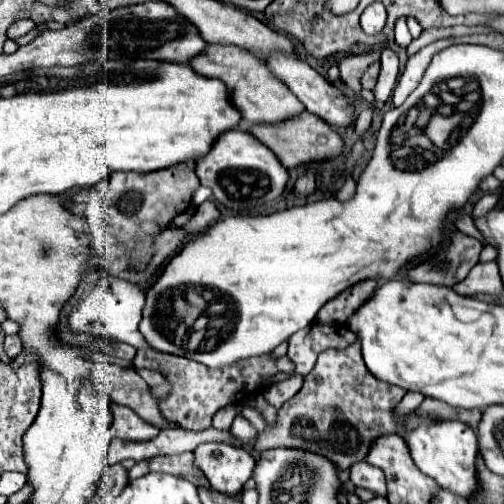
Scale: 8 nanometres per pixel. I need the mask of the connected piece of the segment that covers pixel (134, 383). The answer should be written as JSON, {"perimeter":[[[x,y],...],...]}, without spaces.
{"perimeter":[[[96,364],[92,374],[92,386],[98,392],[106,392],[116,404],[132,408],[140,418],[152,422],[160,429],[178,426],[162,418],[156,400],[150,396],[148,384],[132,368],[120,368],[116,364]]]}

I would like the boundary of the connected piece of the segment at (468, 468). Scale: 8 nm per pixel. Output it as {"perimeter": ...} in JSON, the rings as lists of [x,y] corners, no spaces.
{"perimeter":[[[444,420],[444,422],[422,422],[414,432],[406,436],[410,446],[410,454],[414,464],[434,478],[442,488],[470,500],[480,490],[478,476],[476,476],[476,458],[478,458],[478,442],[476,434],[470,426],[458,420]]]}

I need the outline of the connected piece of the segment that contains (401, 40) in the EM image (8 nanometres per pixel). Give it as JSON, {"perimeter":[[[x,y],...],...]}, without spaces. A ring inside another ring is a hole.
{"perimeter":[[[402,16],[396,20],[394,38],[396,38],[396,44],[398,44],[398,46],[408,46],[408,44],[412,42],[412,36],[410,36],[408,26],[406,26],[406,18],[402,18]]]}

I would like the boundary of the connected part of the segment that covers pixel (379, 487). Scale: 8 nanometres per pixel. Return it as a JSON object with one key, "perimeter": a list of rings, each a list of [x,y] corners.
{"perimeter":[[[356,462],[350,468],[350,482],[360,488],[368,488],[376,492],[378,496],[386,496],[386,480],[384,472],[376,466],[370,466],[368,462]]]}

